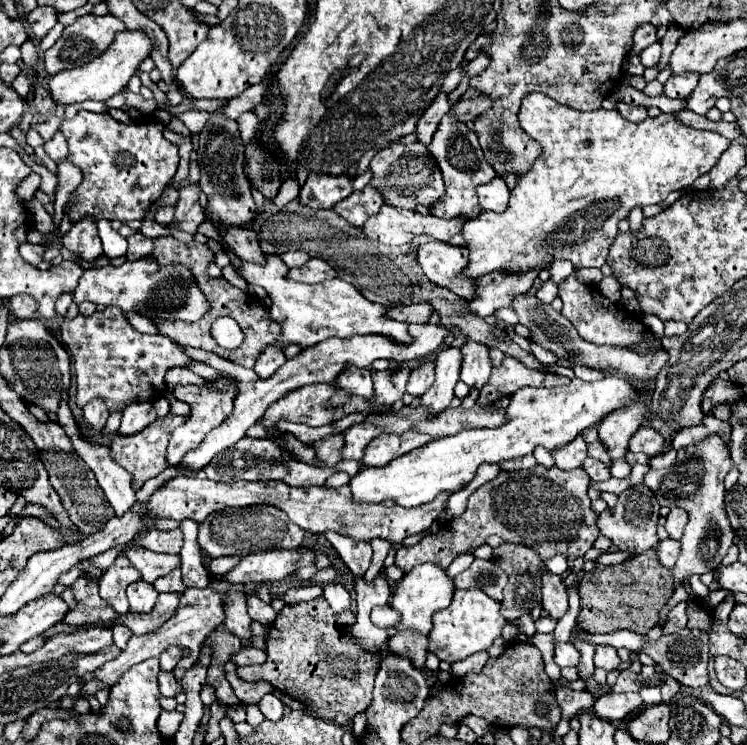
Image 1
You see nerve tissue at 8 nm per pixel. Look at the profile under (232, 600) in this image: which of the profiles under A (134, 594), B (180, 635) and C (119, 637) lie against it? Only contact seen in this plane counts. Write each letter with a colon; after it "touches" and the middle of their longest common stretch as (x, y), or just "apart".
A: apart
B: touches (224, 600)
C: apart

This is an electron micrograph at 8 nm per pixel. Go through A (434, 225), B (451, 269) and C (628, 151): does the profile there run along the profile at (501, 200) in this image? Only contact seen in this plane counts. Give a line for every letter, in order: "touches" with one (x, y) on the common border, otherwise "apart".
A: apart
B: apart
C: touches (499, 211)

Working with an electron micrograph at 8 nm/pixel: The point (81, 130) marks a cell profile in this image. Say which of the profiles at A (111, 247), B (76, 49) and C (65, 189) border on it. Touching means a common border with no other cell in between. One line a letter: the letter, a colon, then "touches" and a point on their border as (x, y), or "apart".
A: touches (105, 218)
B: apart
C: touches (80, 180)

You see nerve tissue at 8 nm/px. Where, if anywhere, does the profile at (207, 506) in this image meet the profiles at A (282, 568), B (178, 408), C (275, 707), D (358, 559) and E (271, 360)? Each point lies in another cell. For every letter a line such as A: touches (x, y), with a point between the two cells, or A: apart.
A: apart
B: apart
C: apart
D: touches (346, 535)
E: apart

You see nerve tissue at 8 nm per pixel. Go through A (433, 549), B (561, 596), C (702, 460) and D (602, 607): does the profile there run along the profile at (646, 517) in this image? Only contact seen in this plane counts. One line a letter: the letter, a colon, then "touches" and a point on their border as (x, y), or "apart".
A: touches (596, 524)
B: apart
C: touches (653, 493)
D: touches (645, 549)

